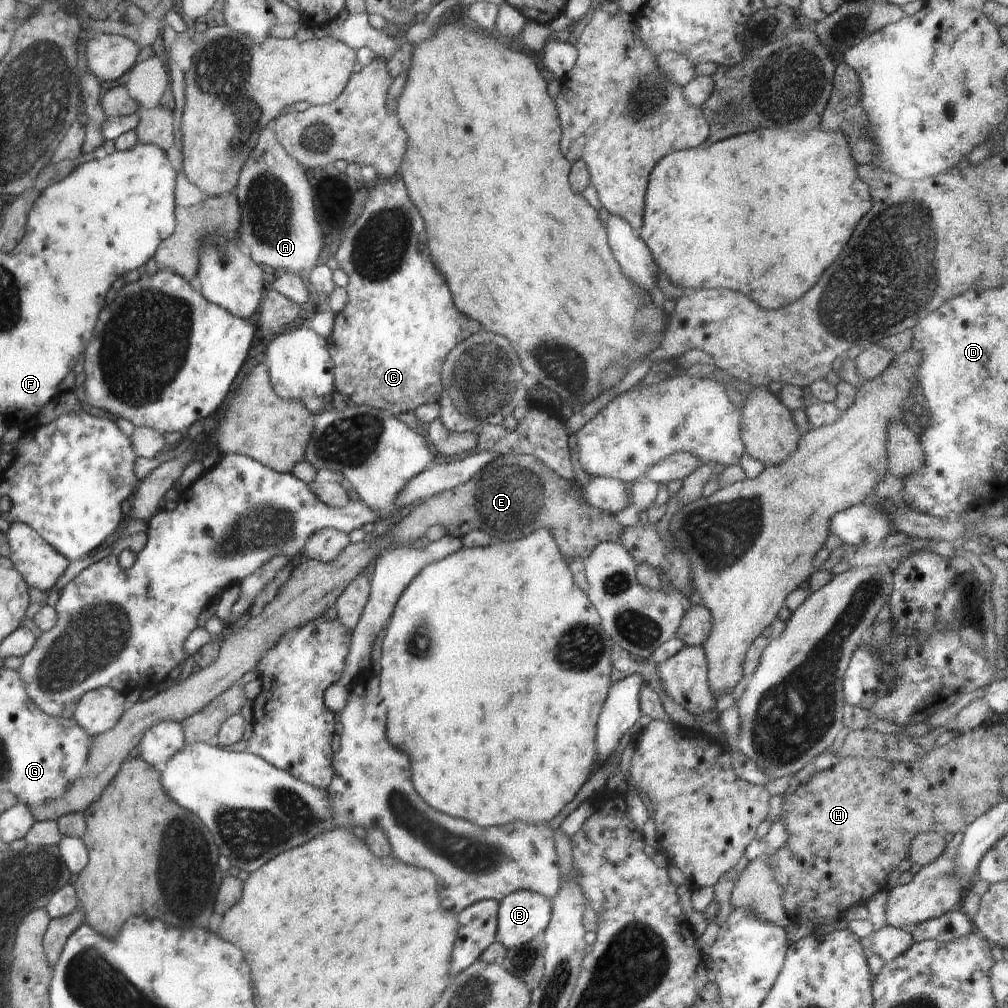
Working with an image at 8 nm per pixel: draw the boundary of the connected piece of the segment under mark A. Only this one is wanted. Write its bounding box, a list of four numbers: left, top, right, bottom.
[235,126,326,280]

